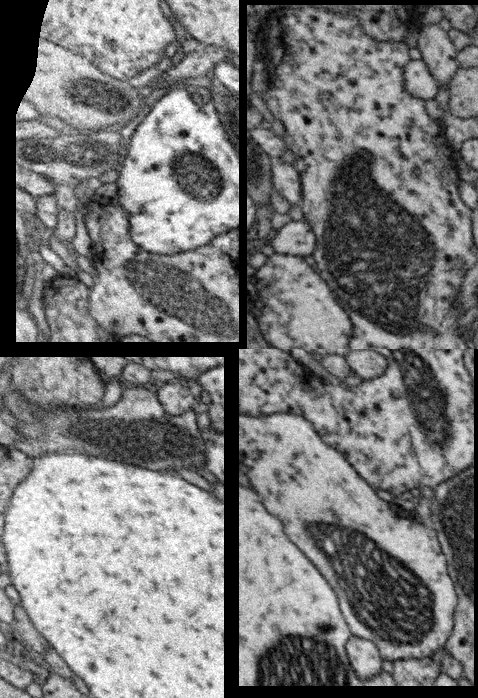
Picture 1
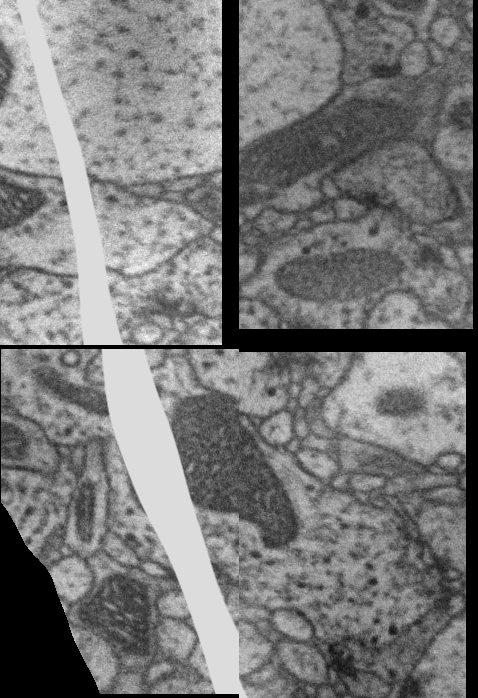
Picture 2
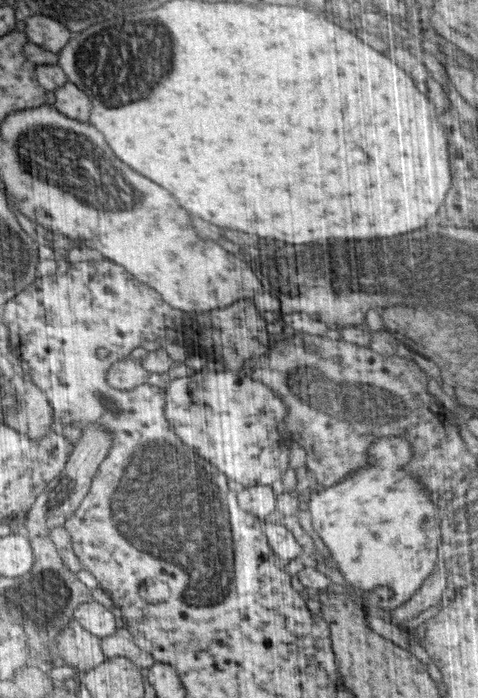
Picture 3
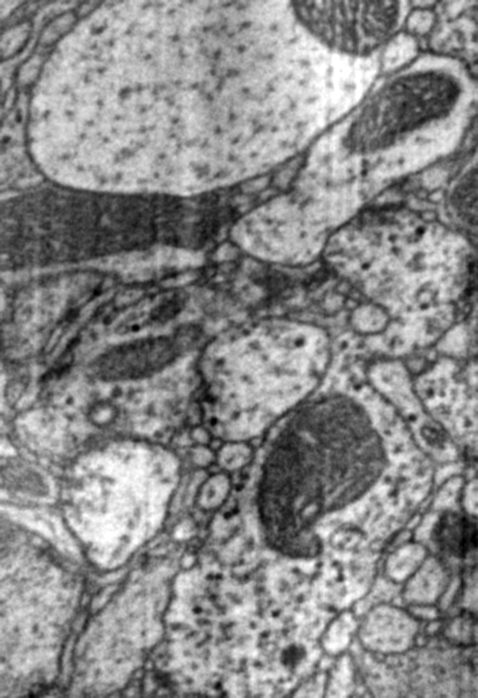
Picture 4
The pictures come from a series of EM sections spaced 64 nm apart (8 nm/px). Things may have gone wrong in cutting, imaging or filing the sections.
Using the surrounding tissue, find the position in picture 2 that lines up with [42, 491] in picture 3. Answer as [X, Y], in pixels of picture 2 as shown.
[72, 506]

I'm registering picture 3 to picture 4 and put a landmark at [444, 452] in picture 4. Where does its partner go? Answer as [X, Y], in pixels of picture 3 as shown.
[52, 510]

